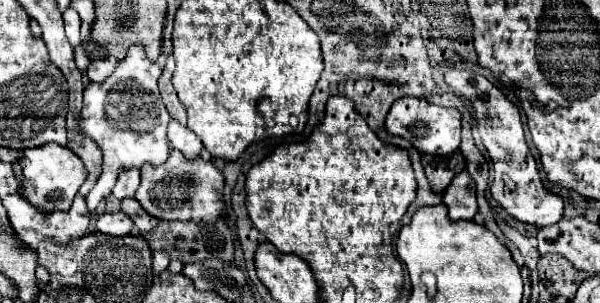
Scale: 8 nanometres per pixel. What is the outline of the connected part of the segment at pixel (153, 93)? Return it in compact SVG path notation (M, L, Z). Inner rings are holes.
M133 44L115 72L101 84L89 82L83 90L83 108L77 118L81 134L89 136L103 152L103 172L97 184L87 194L87 208L95 210L101 198L107 198L117 182L117 176L129 168L141 168L145 162L159 166L169 158L167 124L171 116L161 100L157 78L161 66L147 58L141 44Z

